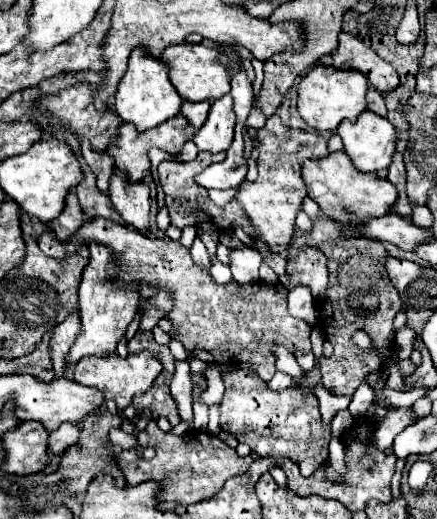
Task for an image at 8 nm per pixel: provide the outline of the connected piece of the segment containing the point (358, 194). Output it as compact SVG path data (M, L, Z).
M335 151L321 159L307 159L303 163L303 181L307 185L307 195L319 203L327 217L345 223L351 221L351 225L361 223L369 215L385 215L391 209L391 203L397 199L397 189L387 179L377 177L377 173L357 171L345 151Z

